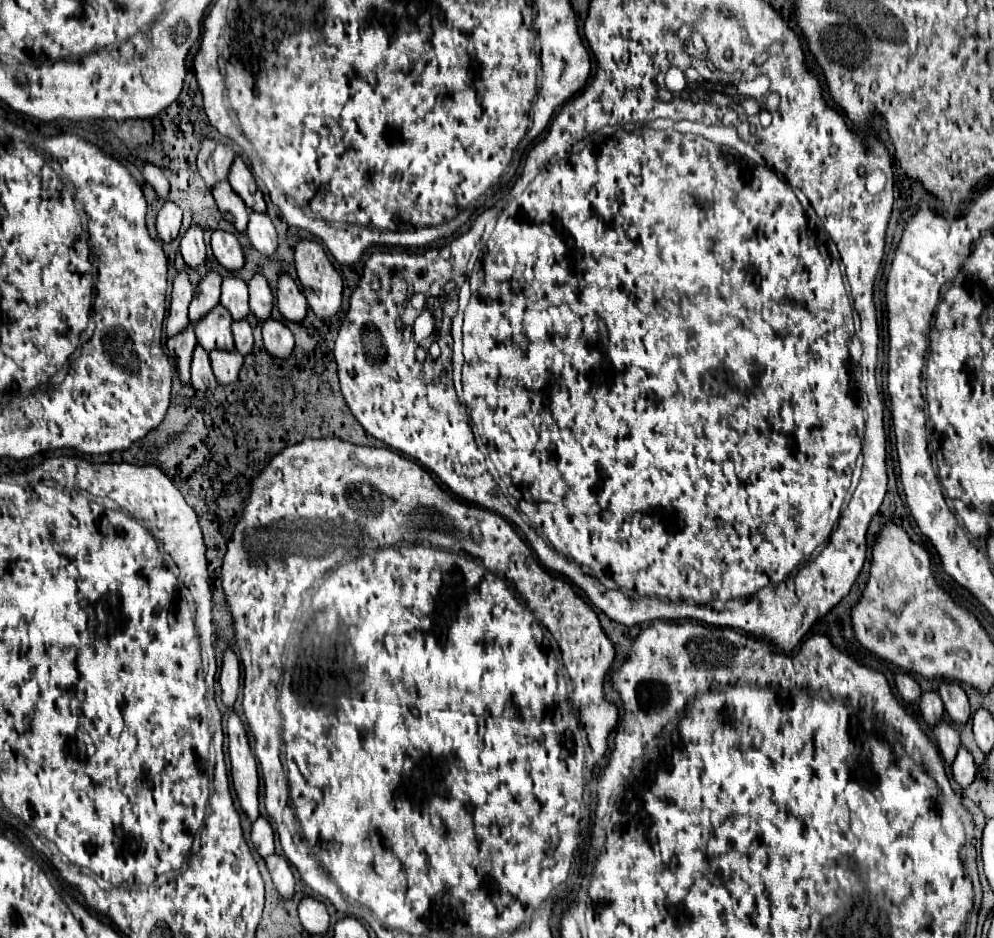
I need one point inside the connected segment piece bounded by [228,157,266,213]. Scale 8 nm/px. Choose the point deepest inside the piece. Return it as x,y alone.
241,179

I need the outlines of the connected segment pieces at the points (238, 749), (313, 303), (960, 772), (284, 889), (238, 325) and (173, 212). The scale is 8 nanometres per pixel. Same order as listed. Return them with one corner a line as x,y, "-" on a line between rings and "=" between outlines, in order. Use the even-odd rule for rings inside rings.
236,713
228,719
228,755
232,763
232,785
238,803
250,823
258,819
258,769
252,755
246,729
=
316,241
296,245
296,271
310,309
320,319
330,319
340,311
342,277
328,259
324,247
=
960,749
954,763
952,763
952,775
954,775
954,781
960,785
960,787
968,787
972,781
974,781
974,775
976,775
976,765
974,765
974,759
970,755
968,749
=
270,855
266,857
266,867
272,875
272,881
278,889
278,893
288,901
294,897
294,875
288,865
288,861
282,855
=
246,319
242,321
234,321
232,323
232,333
234,333
234,345
236,345
236,351
240,355
250,355
252,347
254,347
254,337
252,337
252,327
=
166,201
164,207
158,211
158,221
156,221
156,231
160,241
172,243
180,233
180,225
182,225
180,207
174,205
172,201

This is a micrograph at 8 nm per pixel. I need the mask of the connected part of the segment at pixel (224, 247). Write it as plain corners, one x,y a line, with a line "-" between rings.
214,231
212,233
212,253
214,253
216,261
230,273
236,273
244,265
244,255
242,255
240,243
232,233

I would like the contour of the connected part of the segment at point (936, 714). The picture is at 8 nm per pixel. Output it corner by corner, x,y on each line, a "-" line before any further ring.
936,691
930,693
922,693
920,697
920,713
924,717
924,721
928,723
928,727
934,727
942,721
944,717
944,703
940,699
940,695

